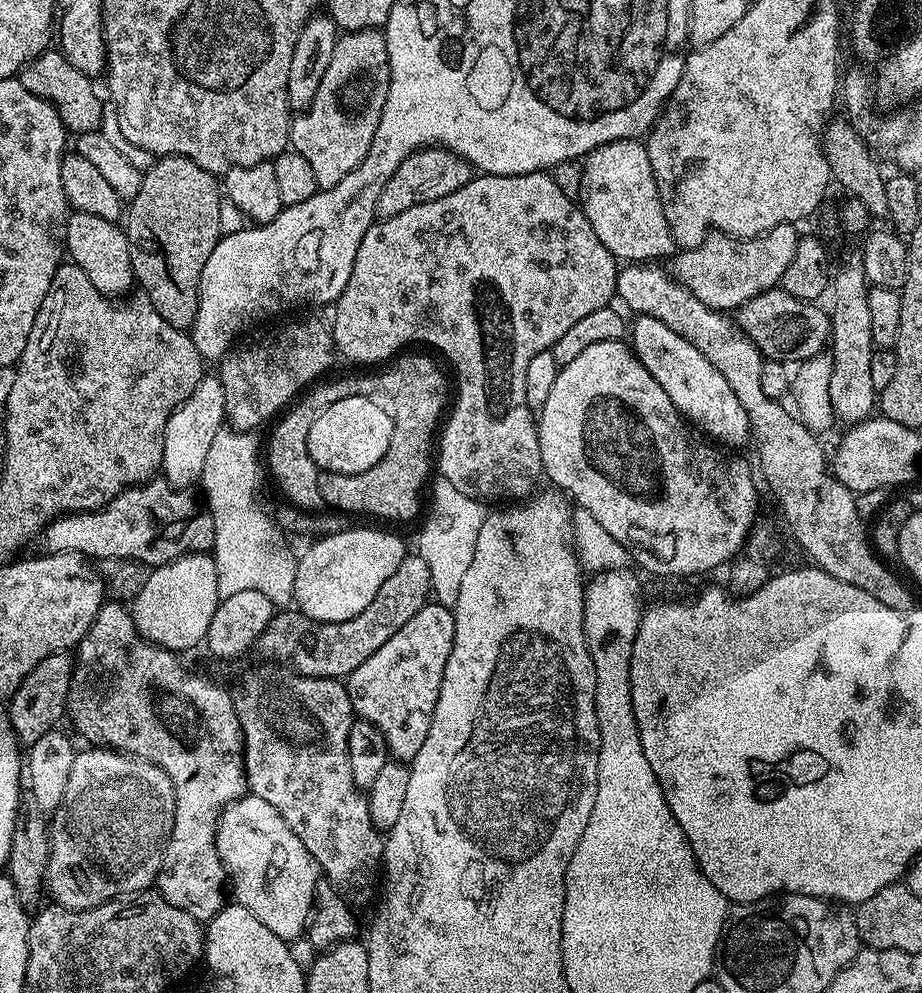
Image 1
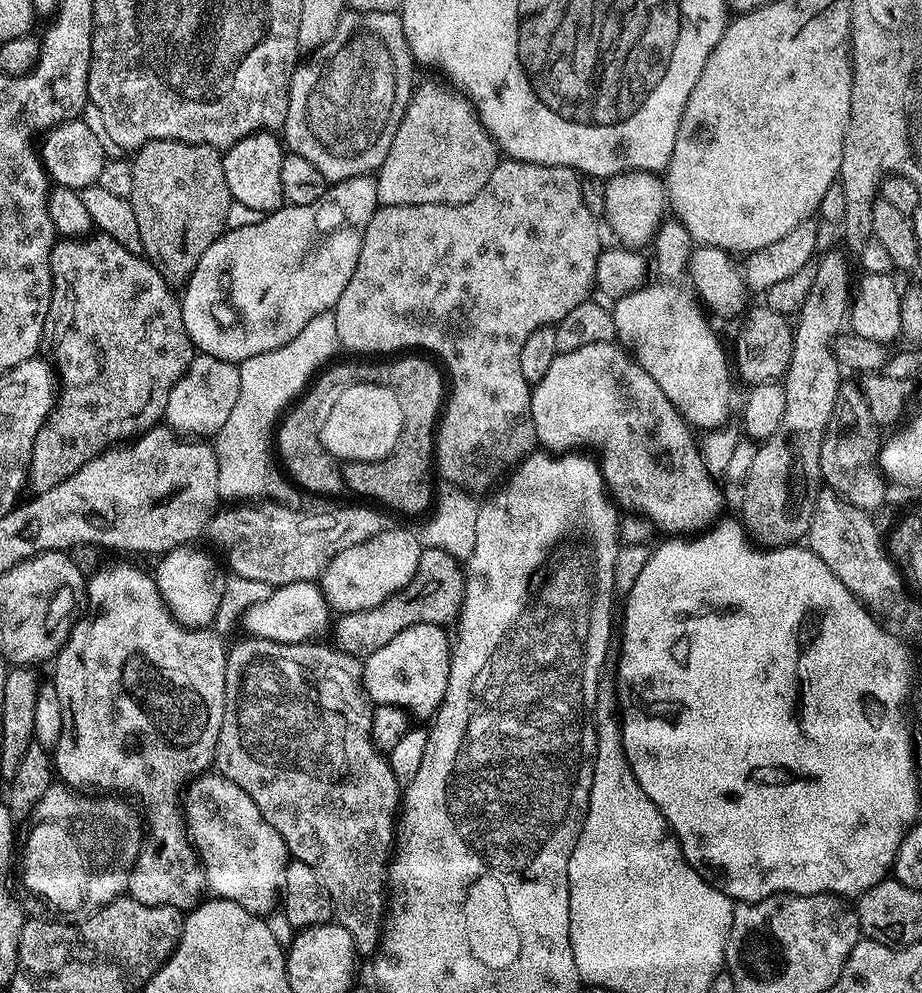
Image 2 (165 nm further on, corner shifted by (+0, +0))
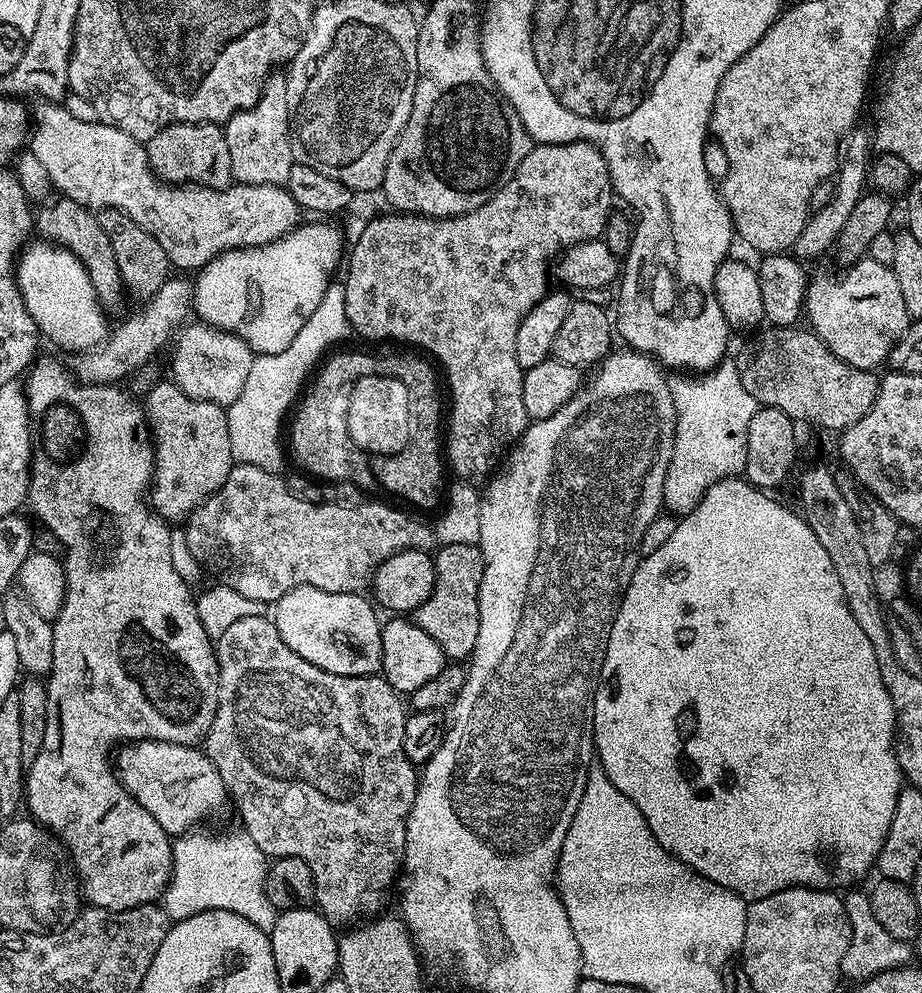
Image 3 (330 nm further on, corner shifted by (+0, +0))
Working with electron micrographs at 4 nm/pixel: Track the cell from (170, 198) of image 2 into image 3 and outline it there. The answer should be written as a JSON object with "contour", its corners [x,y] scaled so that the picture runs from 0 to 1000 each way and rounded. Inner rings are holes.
{"contour":[[[182,125],[158,143],[161,162],[175,181],[188,185],[219,185],[223,189],[246,189],[253,184],[249,147],[245,147],[243,131],[236,125]]]}

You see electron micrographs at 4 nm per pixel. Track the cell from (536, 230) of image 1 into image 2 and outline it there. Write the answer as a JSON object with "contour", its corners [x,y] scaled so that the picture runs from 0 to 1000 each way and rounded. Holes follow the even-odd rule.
{"contour":[[[547,159],[543,160],[541,167],[536,171],[536,175],[531,175],[531,183],[527,183],[527,187],[523,187],[523,191],[518,191],[518,195],[514,195],[514,199],[510,199],[510,203],[501,203],[500,205],[446,205],[445,207],[423,207],[419,205],[409,208],[406,220],[401,220],[401,228],[397,228],[397,240],[393,240],[393,256],[388,256],[388,268],[384,268],[384,276],[380,276],[380,284],[375,284],[375,292],[371,292],[371,300],[367,300],[367,304],[362,311],[369,349],[373,352],[379,350],[382,354],[427,354],[423,356],[433,355],[433,350],[440,350],[436,352],[459,352],[464,356],[474,354],[474,356],[495,374],[495,392],[492,392],[495,408],[489,415],[486,415],[486,422],[482,423],[482,433],[477,447],[478,466],[475,469],[476,478],[477,476],[482,478],[483,481],[486,482],[483,484],[485,484],[487,488],[504,492],[512,497],[522,497],[521,495],[525,494],[525,496],[528,496],[530,494],[528,491],[531,490],[542,478],[546,480],[548,477],[554,476],[556,472],[563,468],[564,464],[580,452],[577,450],[582,450],[581,430],[577,424],[577,416],[575,414],[575,388],[570,381],[566,381],[564,358],[566,356],[566,348],[570,348],[570,340],[575,340],[575,336],[579,336],[579,332],[606,326],[610,320],[614,320],[614,316],[618,316],[618,312],[623,312],[623,308],[627,308],[631,303],[639,301],[645,291],[646,265],[653,253],[653,245],[651,246],[651,226],[645,218],[640,216],[639,208],[636,203],[632,202],[631,187],[632,180],[630,174],[625,173],[621,169],[576,165],[575,163]]]}

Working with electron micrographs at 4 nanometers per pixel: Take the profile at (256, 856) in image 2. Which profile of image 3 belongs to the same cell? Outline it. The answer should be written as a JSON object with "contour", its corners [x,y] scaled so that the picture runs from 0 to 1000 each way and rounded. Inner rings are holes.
{"contour":[[[149,745],[131,753],[134,754],[124,761],[130,789],[183,843],[190,844],[209,835],[226,814],[234,814],[245,806],[243,789],[232,767],[216,752],[185,749],[183,745]]]}

